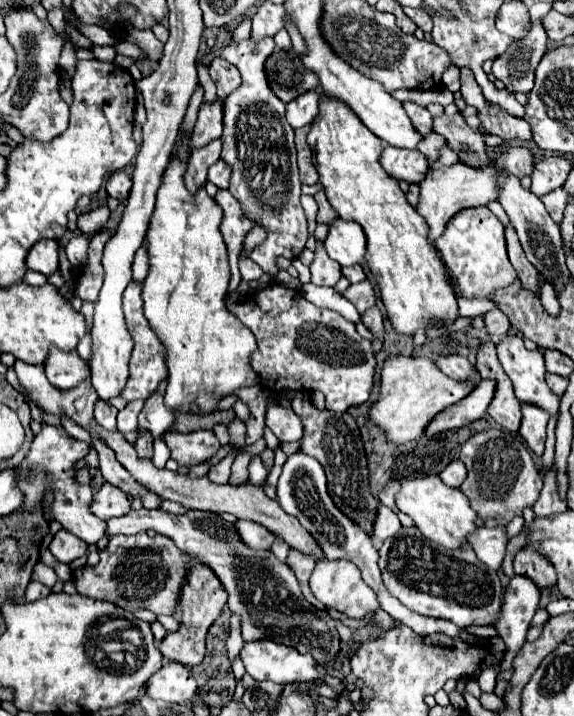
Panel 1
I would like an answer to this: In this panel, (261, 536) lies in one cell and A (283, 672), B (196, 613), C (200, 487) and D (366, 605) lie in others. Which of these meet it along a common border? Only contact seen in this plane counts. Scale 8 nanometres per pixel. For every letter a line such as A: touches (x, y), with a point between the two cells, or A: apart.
A: apart
B: apart
C: touches (261, 525)
D: apart

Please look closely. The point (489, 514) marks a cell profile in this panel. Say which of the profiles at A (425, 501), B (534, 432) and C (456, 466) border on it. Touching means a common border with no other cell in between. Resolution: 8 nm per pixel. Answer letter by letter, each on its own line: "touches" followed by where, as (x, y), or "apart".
A: touches (470, 505)
B: touches (528, 446)
C: touches (466, 471)

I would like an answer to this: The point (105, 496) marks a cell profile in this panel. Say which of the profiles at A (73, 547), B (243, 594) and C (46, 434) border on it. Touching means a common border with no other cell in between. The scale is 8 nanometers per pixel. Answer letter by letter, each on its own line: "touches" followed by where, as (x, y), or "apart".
A: apart
B: touches (118, 515)
C: touches (92, 510)

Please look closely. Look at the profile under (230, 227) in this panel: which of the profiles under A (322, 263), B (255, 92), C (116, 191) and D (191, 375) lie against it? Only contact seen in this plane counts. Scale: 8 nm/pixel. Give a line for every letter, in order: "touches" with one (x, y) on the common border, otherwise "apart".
A: apart
B: touches (240, 204)
C: apart
D: touches (224, 242)

